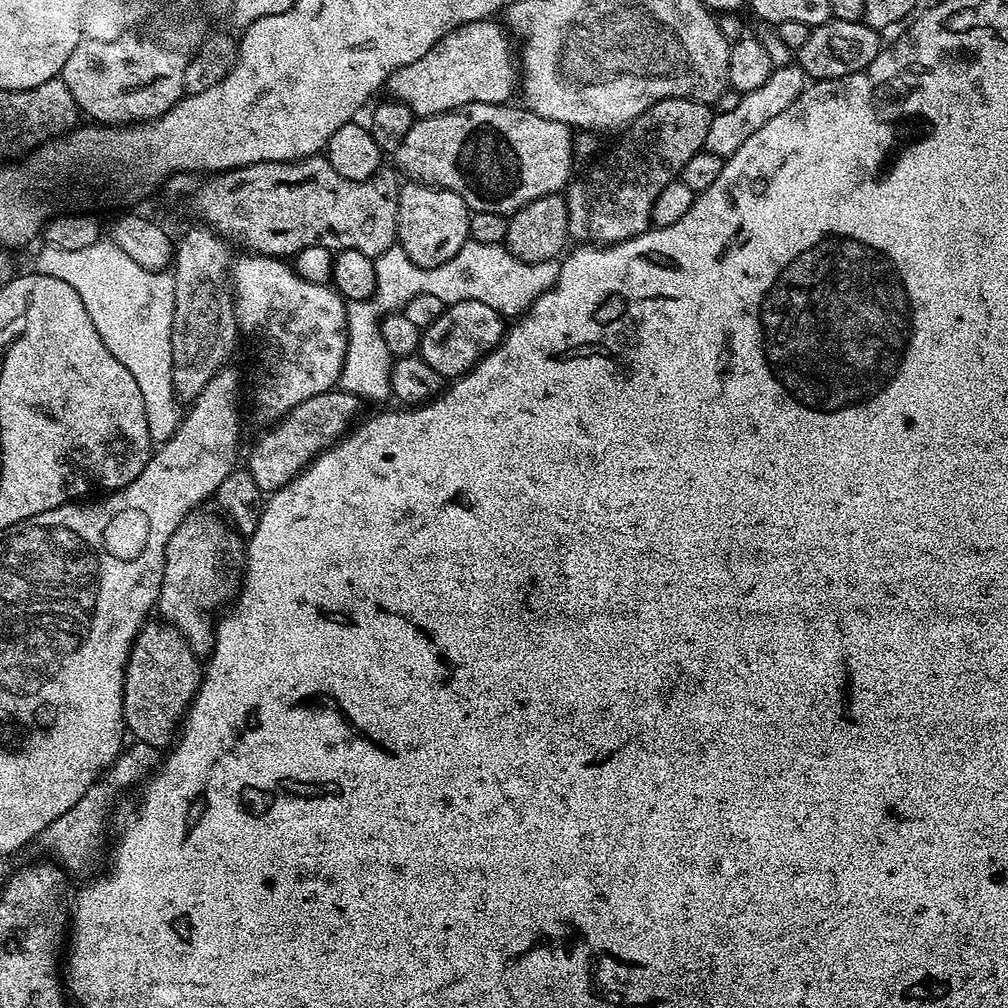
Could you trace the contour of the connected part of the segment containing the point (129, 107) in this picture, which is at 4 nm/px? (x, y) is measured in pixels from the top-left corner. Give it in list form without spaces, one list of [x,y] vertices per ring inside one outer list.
[[[191,3],[167,4],[153,12],[144,23],[126,30],[126,34],[121,34],[119,38],[114,38],[114,42],[84,38],[78,46],[74,46],[74,54],[66,58],[62,78],[66,82],[66,90],[74,94],[77,109],[83,115],[85,112],[89,121],[101,126],[142,124],[146,120],[157,120],[184,99],[186,66],[190,66],[190,58],[196,52],[197,46],[204,41],[206,20]]]

